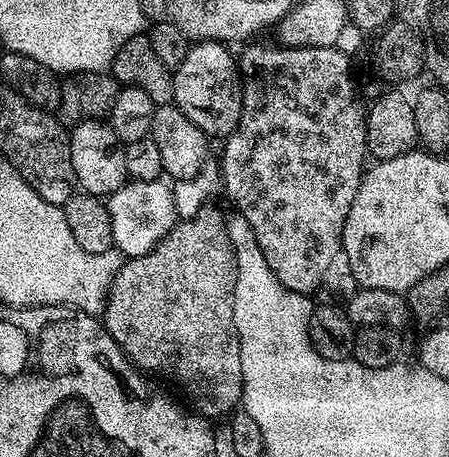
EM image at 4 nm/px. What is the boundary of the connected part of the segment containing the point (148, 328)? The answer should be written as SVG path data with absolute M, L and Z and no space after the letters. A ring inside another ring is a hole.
M198 213L191 219L181 219L173 224L173 228L158 241L150 251L142 255L134 255L122 262L117 276L113 278L113 284L109 290L109 297L105 301L103 322L107 333L124 351L125 356L132 361L133 366L142 372L154 371L165 379L181 386L181 391L190 399L192 410L196 414L210 420L224 420L232 416L238 410L241 401L241 386L243 385L243 361L241 360L241 346L237 340L235 329L235 293L237 292L237 262L233 246L229 240L229 232L223 219L217 215L205 215Z

